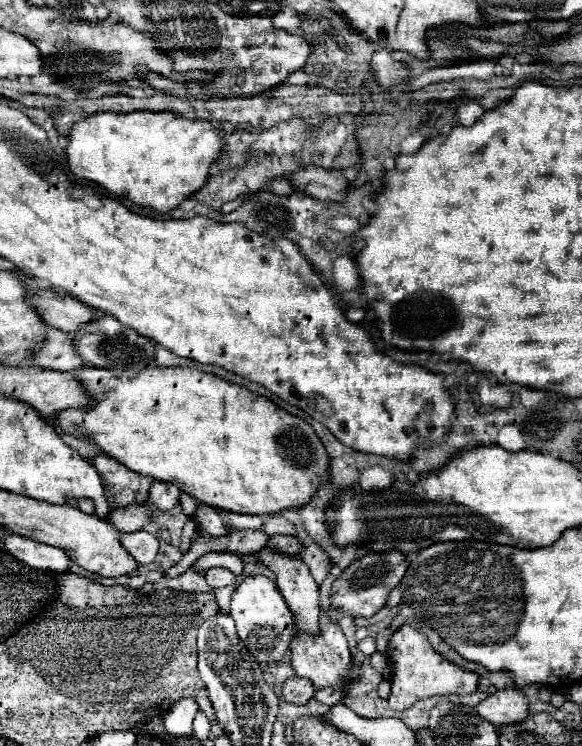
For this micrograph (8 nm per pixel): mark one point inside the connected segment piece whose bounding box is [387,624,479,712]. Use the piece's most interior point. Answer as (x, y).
(420, 672)

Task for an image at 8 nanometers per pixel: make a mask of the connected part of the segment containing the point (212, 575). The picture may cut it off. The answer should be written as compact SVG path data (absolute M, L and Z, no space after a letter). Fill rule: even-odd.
M209 568L209 570L205 572L205 578L207 578L207 584L209 584L211 588L231 586L231 584L235 584L235 580L237 580L237 576L235 576L233 572L225 570L225 568Z

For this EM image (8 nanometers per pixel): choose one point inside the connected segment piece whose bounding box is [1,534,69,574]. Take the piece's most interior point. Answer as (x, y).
(38, 556)

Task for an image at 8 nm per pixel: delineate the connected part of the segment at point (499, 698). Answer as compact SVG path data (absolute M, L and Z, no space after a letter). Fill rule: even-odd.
M503 688L487 696L479 706L477 714L489 720L493 726L501 728L505 724L515 724L529 716L527 696L519 688Z

